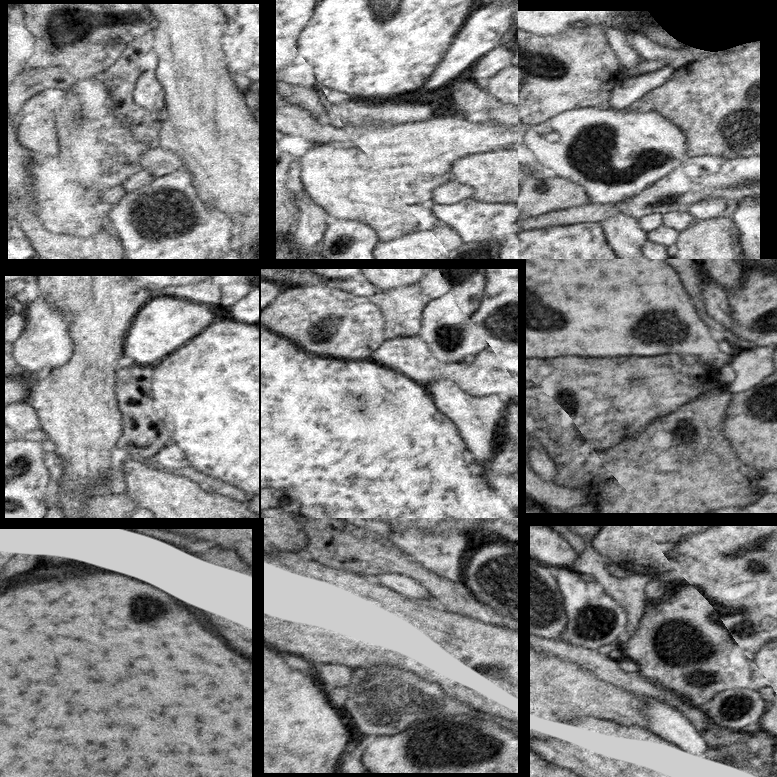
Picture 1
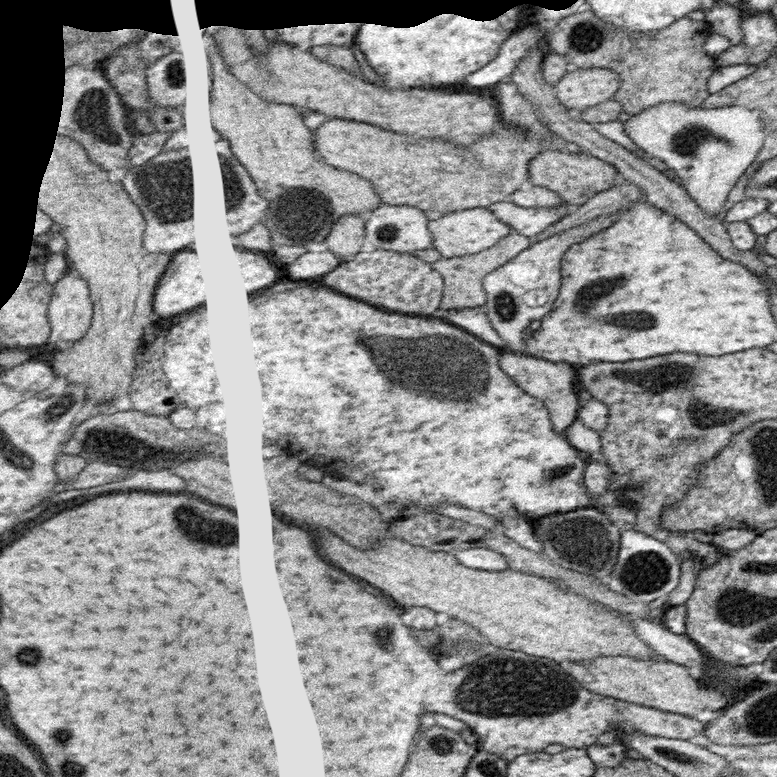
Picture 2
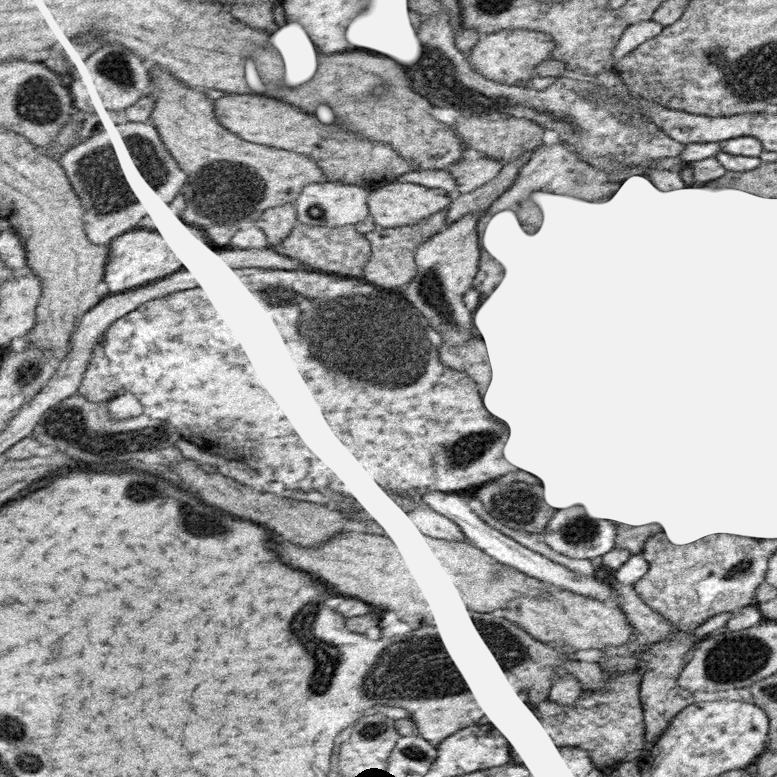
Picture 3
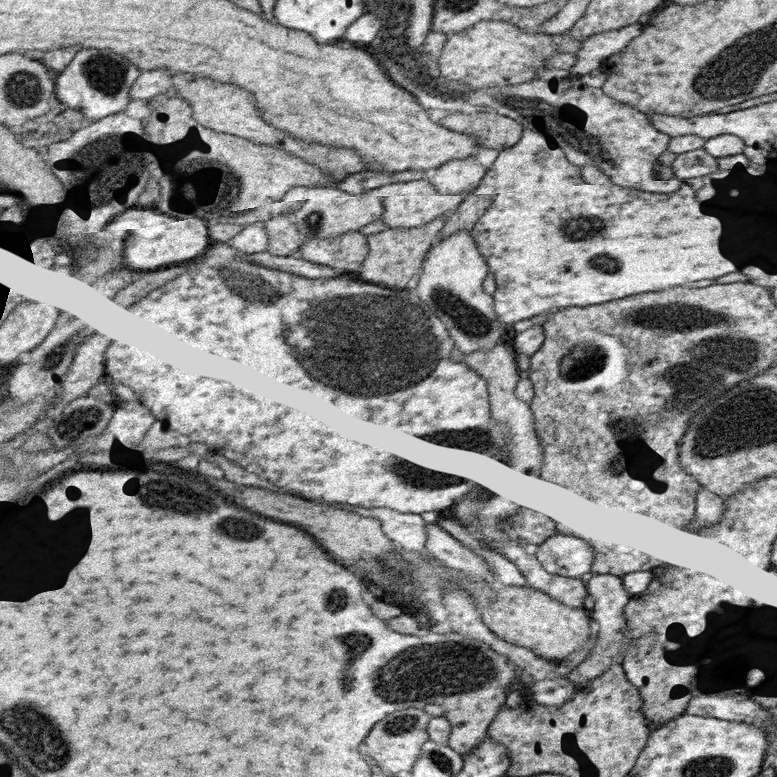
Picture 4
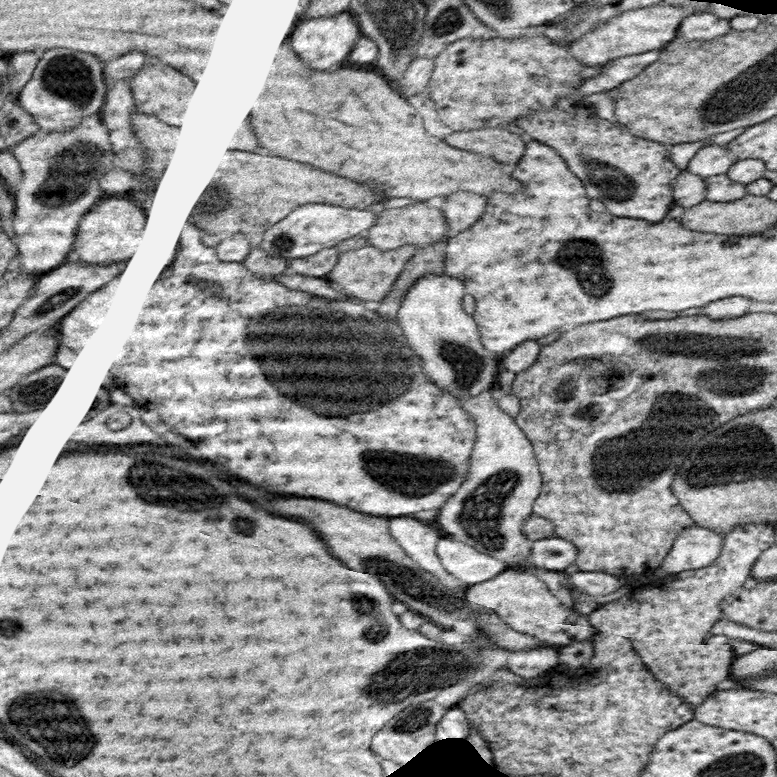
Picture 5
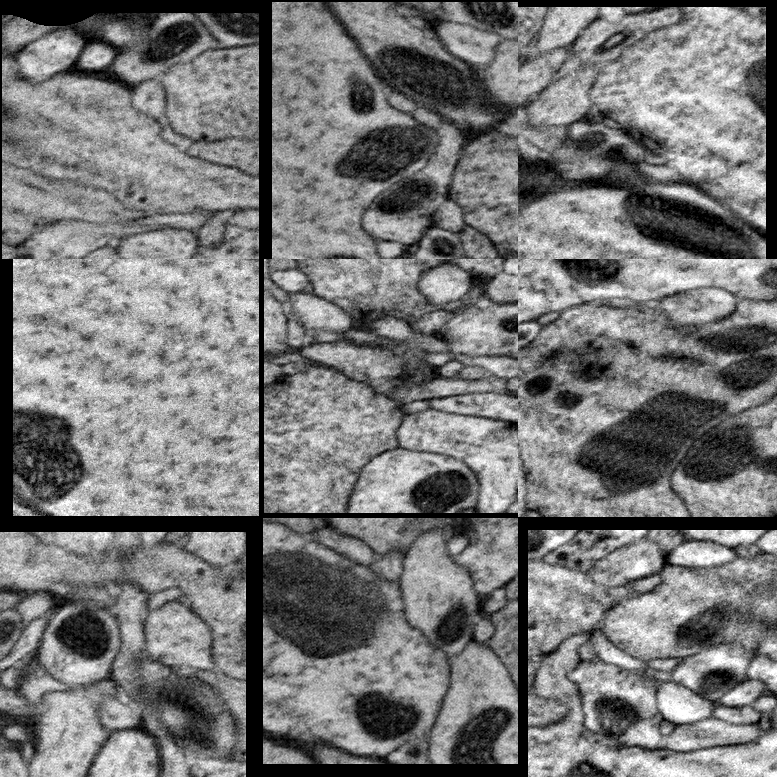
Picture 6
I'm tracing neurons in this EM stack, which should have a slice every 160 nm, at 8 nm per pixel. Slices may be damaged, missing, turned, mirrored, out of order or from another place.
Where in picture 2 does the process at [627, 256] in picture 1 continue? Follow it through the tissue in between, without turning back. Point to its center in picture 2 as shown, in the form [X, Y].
[709, 149]

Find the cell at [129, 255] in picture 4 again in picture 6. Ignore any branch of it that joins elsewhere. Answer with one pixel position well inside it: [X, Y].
[131, 763]

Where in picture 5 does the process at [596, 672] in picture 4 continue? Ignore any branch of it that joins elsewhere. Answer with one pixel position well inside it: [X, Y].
[593, 584]

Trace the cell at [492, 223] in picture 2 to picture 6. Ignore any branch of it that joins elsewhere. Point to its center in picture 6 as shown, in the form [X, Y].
[160, 247]

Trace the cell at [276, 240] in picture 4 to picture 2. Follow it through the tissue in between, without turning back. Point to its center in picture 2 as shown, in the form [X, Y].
[348, 241]

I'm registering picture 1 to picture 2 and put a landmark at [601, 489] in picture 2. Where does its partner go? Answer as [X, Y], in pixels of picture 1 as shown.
[535, 538]

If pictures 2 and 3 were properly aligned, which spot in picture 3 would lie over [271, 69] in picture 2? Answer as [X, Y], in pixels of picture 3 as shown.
[199, 47]

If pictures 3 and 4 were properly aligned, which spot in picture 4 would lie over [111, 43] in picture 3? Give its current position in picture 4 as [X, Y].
[101, 35]

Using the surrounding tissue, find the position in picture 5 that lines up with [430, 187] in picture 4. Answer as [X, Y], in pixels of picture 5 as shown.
[434, 203]

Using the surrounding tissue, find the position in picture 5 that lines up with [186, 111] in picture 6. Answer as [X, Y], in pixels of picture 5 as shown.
[439, 101]

